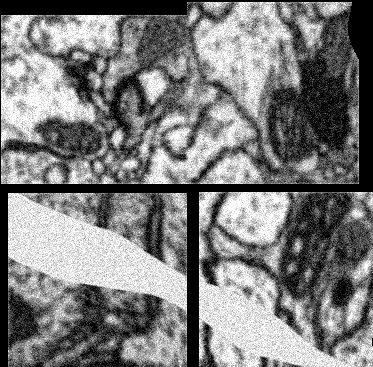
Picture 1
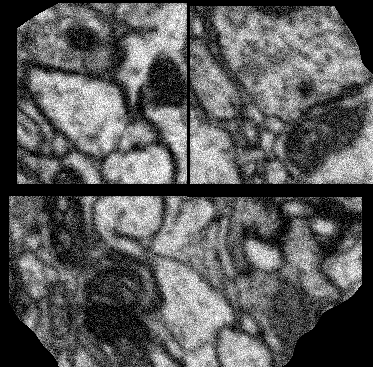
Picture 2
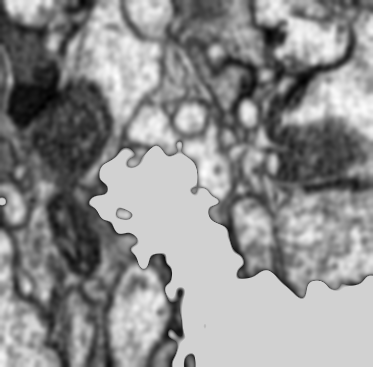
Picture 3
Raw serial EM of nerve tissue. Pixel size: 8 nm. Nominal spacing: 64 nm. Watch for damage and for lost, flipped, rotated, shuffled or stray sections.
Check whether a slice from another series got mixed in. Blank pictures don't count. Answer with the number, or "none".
none

